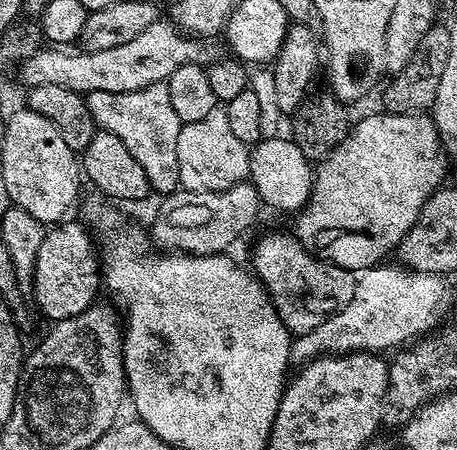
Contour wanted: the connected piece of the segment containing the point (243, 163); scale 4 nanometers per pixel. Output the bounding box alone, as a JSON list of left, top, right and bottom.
[177,108,249,193]

